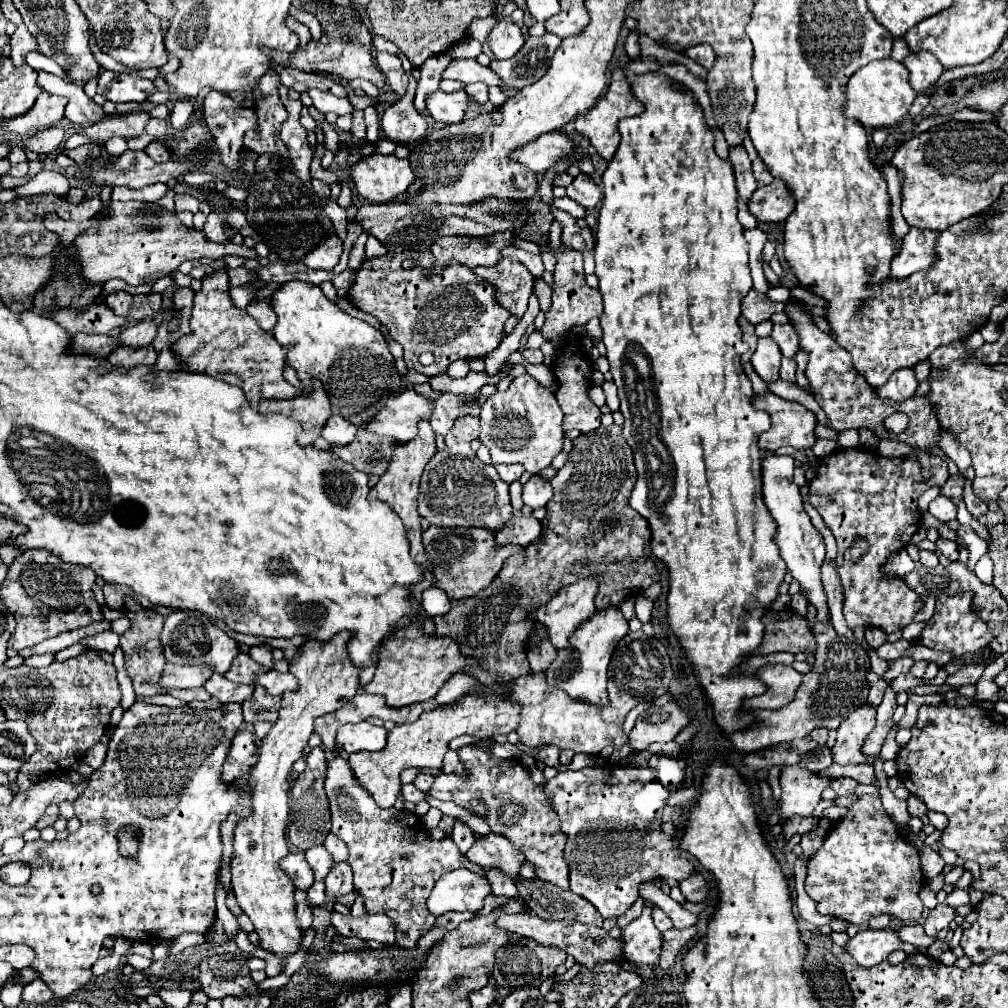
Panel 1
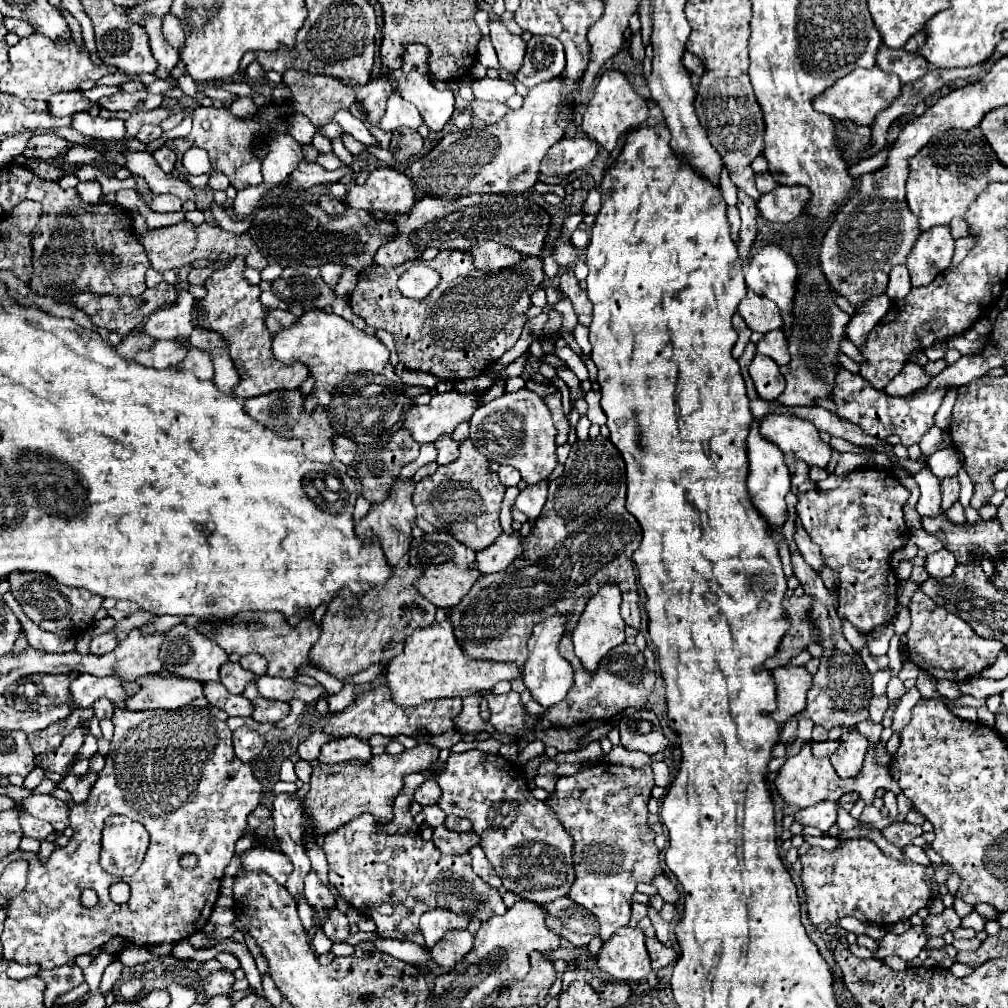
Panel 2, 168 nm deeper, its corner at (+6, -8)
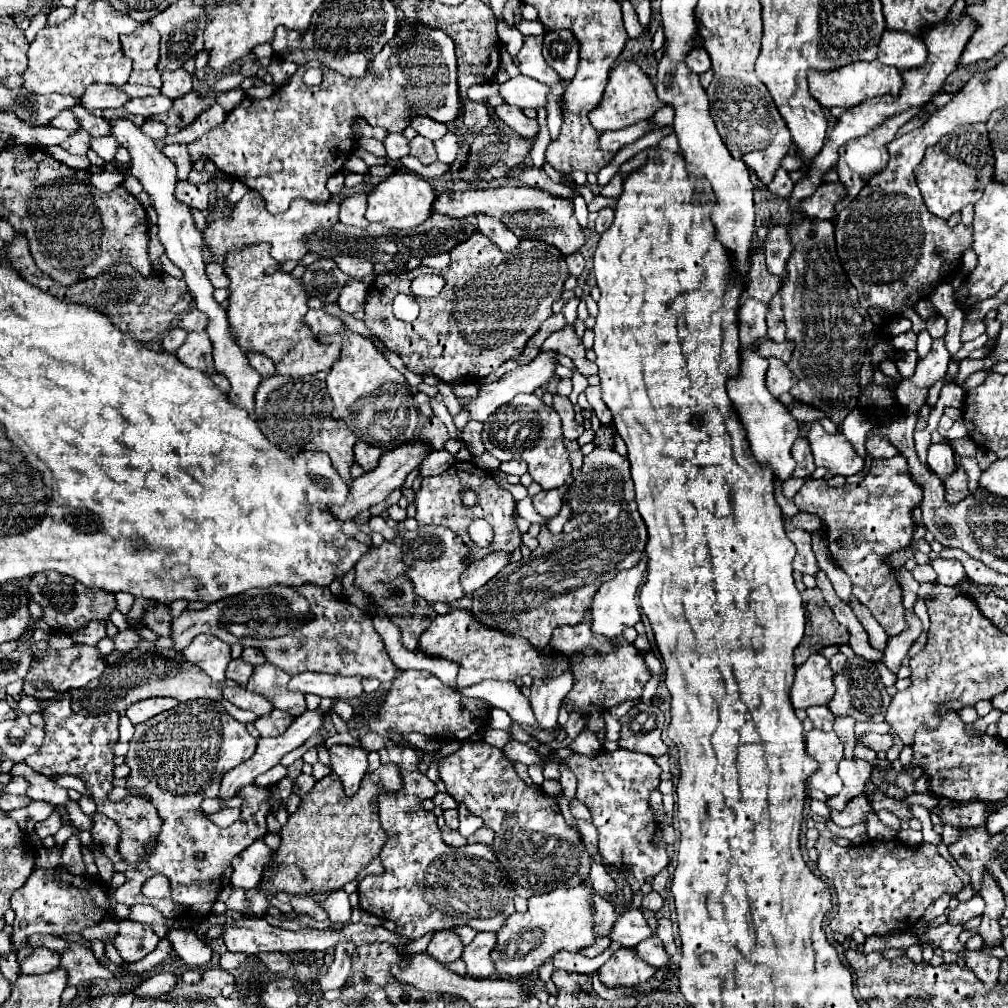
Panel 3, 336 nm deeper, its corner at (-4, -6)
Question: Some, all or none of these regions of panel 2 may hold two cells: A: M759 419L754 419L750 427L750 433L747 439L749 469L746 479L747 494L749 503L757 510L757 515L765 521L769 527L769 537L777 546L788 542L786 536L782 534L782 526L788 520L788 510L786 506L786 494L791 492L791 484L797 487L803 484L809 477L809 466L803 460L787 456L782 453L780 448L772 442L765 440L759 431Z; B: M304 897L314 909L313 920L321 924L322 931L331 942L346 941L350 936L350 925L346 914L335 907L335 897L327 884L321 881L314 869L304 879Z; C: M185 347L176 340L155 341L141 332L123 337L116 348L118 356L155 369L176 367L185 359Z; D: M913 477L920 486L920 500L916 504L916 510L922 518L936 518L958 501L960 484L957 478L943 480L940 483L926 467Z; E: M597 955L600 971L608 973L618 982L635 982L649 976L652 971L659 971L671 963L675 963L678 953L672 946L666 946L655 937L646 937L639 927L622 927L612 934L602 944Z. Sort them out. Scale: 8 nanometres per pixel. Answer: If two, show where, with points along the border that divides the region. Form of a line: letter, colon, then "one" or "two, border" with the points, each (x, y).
A: two, border (785, 455), (784, 461), (790, 474), (791, 483)
B: two, border (334, 907), (327, 907), (323, 911), (324, 918), (320, 923)
C: two, border (155, 341), (150, 347), (140, 349), (133, 356), (133, 359)
D: two, border (940, 483), (940, 506), (943, 511)
E: two, border (647, 938), (644, 943), (653, 970)

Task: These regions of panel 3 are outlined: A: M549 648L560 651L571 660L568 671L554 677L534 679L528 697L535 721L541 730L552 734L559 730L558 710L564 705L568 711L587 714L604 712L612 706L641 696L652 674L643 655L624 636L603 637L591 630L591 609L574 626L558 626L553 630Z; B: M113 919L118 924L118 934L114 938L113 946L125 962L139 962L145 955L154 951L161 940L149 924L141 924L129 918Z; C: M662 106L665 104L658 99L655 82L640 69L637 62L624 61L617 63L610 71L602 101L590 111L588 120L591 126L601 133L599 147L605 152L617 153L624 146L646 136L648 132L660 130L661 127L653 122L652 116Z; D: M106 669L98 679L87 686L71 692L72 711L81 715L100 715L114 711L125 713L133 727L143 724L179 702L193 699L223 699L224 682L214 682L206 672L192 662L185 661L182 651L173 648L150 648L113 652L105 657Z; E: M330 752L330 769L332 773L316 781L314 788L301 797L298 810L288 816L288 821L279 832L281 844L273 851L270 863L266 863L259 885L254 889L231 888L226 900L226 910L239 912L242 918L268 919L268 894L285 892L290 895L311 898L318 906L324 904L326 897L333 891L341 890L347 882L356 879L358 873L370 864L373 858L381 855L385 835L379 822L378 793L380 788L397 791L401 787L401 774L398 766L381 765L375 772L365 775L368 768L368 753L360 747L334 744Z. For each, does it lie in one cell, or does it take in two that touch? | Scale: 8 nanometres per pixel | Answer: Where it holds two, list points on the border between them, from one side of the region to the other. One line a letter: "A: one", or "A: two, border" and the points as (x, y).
A: two, border (569, 669), (573, 676), (573, 686), (563, 698), (563, 704)
B: one
C: two, border (651, 119), (642, 119), (620, 129), (603, 131), (601, 133)
D: two, border (179, 701), (169, 696), (148, 697), (134, 701), (125, 712)
E: two, border (332, 773), (341, 783), (342, 792), (347, 796), (357, 792), (365, 775)

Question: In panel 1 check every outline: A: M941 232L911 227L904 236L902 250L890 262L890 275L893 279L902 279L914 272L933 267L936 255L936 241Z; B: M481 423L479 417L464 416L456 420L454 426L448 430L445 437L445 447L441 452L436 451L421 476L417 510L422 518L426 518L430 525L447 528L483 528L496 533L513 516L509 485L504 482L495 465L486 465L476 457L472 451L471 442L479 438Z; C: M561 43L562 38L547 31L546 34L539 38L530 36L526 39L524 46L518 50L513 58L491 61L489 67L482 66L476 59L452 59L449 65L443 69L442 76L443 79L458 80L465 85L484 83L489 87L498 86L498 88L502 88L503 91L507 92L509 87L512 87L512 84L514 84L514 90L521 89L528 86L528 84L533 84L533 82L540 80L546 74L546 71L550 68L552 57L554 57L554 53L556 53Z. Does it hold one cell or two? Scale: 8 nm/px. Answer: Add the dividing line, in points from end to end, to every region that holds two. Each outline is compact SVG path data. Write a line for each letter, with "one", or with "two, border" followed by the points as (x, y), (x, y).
A: one
B: one
C: two, border (488, 67), (499, 77), (508, 87)

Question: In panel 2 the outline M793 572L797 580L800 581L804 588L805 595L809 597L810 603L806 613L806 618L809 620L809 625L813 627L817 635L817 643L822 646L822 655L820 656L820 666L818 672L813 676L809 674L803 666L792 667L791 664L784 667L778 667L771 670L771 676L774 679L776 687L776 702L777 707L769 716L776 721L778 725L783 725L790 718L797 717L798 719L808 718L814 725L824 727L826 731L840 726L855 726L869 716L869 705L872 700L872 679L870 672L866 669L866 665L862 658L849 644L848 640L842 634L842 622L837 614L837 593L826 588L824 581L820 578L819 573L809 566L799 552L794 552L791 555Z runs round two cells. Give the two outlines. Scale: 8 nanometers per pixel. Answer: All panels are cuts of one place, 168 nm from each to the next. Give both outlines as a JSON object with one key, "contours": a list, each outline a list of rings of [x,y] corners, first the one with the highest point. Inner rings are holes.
{"contours":[[[[799,552],[791,555],[793,572],[804,588],[810,603],[806,613],[809,625],[817,635],[817,643],[822,646],[820,666],[813,675],[811,688],[807,693],[805,710],[797,714],[798,719],[808,718],[814,725],[824,727],[826,731],[840,726],[855,726],[869,716],[872,700],[872,679],[862,658],[842,634],[842,622],[837,614],[837,593],[826,588],[819,573],[809,566]]],[[[791,664],[771,670],[771,676],[776,687],[777,707],[769,716],[783,725],[805,710],[813,676],[803,666],[792,667]]]]}

